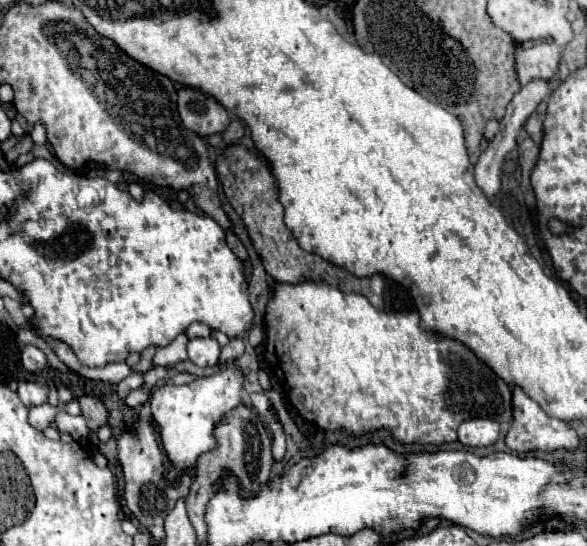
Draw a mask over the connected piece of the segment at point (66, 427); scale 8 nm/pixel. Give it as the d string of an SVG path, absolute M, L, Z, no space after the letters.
M58 413L56 415L56 427L62 431L62 433L68 433L74 441L84 441L90 433L88 425L86 425L86 419L82 415L68 415L68 413Z

